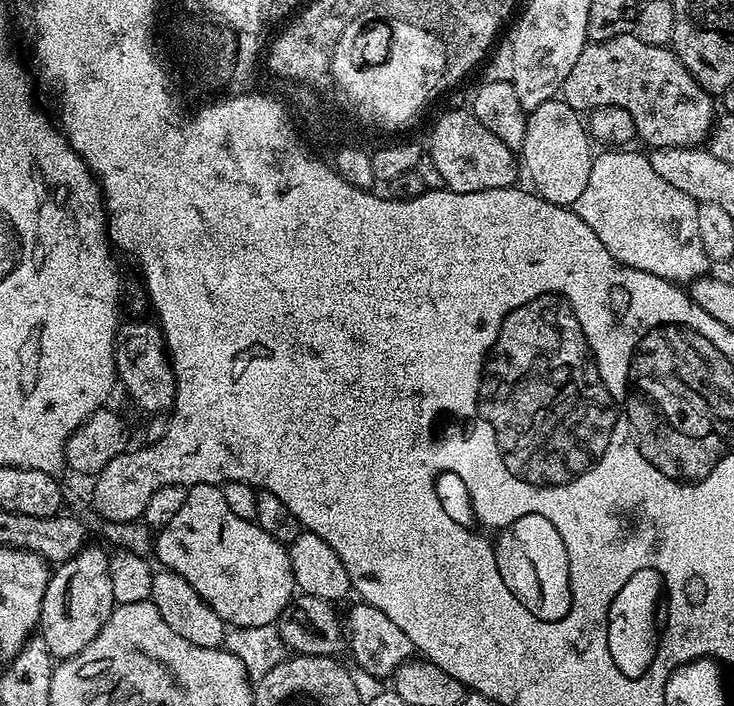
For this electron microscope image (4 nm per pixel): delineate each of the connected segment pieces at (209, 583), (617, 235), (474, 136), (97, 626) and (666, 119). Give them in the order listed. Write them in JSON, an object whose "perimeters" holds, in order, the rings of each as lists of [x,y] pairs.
{"perimeters":[[[[193,484],[188,488],[188,497],[186,502],[182,502],[182,510],[178,510],[178,514],[174,514],[174,518],[170,523],[165,524],[163,528],[155,533],[156,536],[156,556],[161,560],[165,569],[182,574],[182,578],[186,578],[186,582],[190,582],[190,586],[194,586],[194,590],[198,590],[198,594],[210,607],[214,610],[214,614],[218,614],[218,618],[222,618],[225,625],[233,628],[246,628],[266,626],[267,624],[275,625],[277,620],[286,610],[294,599],[294,593],[297,591],[296,579],[292,573],[292,563],[288,557],[288,548],[279,544],[274,538],[270,538],[270,534],[266,534],[266,530],[262,530],[253,521],[246,518],[238,518],[238,514],[230,511],[230,506],[226,503],[223,487],[214,484]]],[[[604,150],[601,156],[600,153],[593,155],[586,190],[574,205],[576,215],[586,222],[586,226],[590,226],[590,230],[594,230],[594,234],[598,234],[598,242],[610,250],[613,258],[627,268],[642,270],[673,282],[691,282],[705,275],[709,271],[710,261],[698,231],[696,201],[682,194],[682,190],[674,190],[670,182],[658,178],[647,155],[639,156],[636,152],[628,151],[632,150]]],[[[456,108],[453,112],[444,112],[436,120],[436,125],[432,128],[432,137],[426,144],[427,155],[432,157],[434,166],[438,166],[438,174],[442,174],[444,188],[449,192],[481,192],[482,190],[494,190],[495,188],[510,188],[517,183],[516,164],[518,168],[517,153],[506,142],[500,141],[470,110],[464,112]]],[[[85,546],[74,558],[55,565],[48,577],[46,594],[40,607],[38,634],[46,642],[50,654],[57,660],[77,656],[106,626],[110,614],[118,607],[111,585],[109,553],[100,548]]],[[[623,34],[609,40],[588,42],[578,60],[571,67],[562,87],[562,99],[579,114],[587,114],[598,106],[622,106],[622,110],[630,110],[630,118],[634,118],[636,135],[653,148],[694,148],[707,141],[714,121],[718,116],[718,108],[712,105],[713,93],[707,92],[698,81],[682,66],[680,59],[671,47],[650,46],[647,39],[635,34]]]]}

